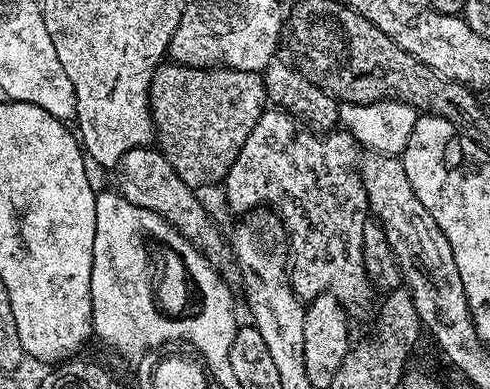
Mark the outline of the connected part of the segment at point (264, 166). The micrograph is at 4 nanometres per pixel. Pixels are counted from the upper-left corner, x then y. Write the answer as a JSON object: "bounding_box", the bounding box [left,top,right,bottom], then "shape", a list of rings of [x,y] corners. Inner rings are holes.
{"bounding_box":[224,107,372,318],"shape":[[[270,107],[262,112],[260,119],[256,123],[256,127],[252,127],[252,135],[248,135],[248,139],[240,147],[240,151],[236,155],[232,167],[226,172],[224,182],[226,201],[238,212],[238,215],[245,214],[247,211],[257,210],[262,206],[273,207],[276,210],[277,216],[288,230],[288,272],[290,274],[290,288],[293,289],[294,294],[298,296],[299,299],[313,299],[319,297],[322,293],[330,293],[333,297],[338,298],[343,309],[346,310],[351,318],[360,316],[362,309],[369,307],[370,293],[372,294],[372,286],[366,274],[366,268],[364,267],[364,223],[368,219],[368,206],[366,204],[364,183],[358,174],[359,160],[360,146],[358,142],[354,140],[354,136],[351,135],[351,133],[345,131],[330,131],[323,135],[321,132],[299,127],[294,117],[288,115],[283,109]]]}

